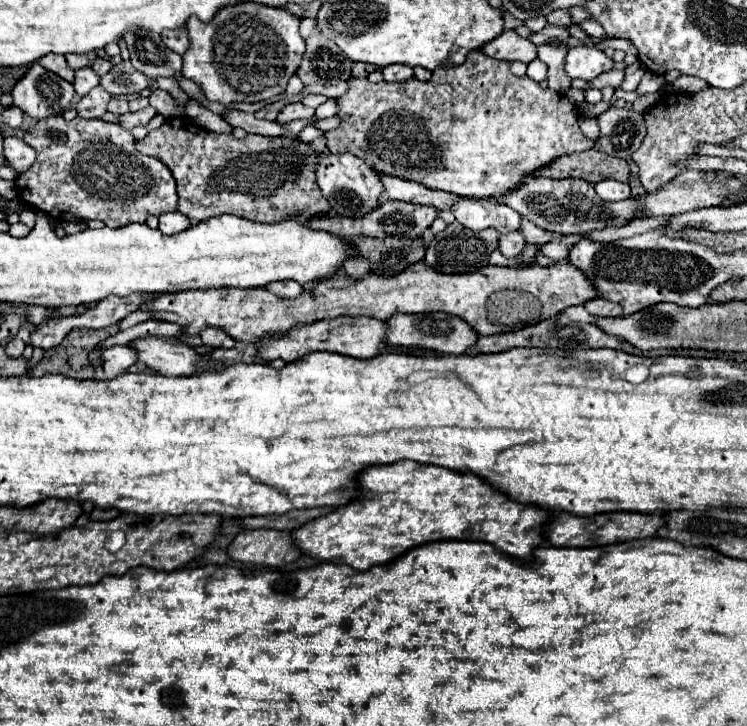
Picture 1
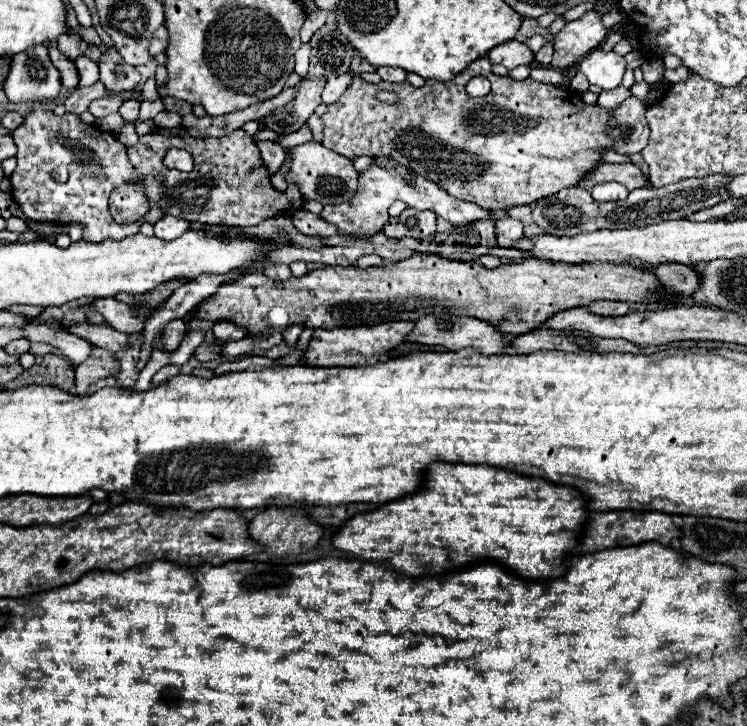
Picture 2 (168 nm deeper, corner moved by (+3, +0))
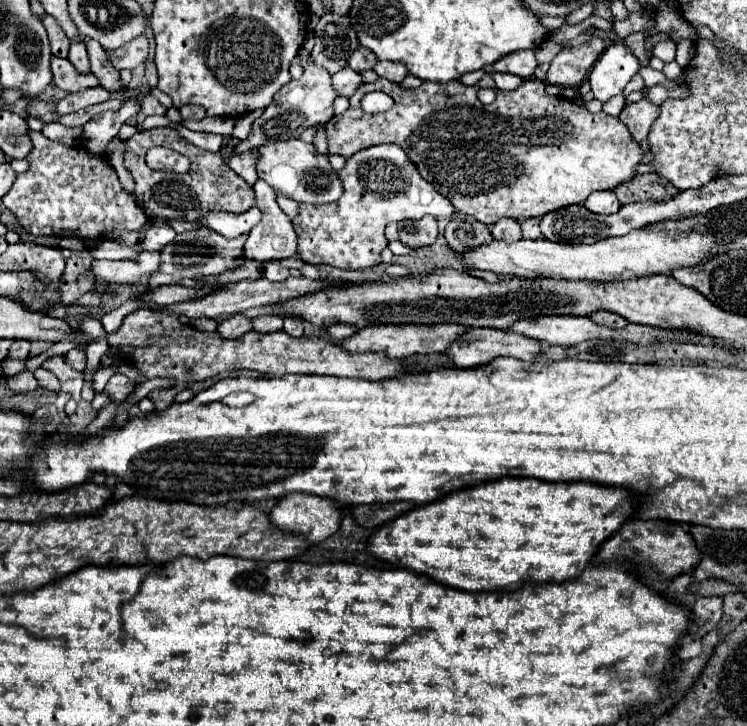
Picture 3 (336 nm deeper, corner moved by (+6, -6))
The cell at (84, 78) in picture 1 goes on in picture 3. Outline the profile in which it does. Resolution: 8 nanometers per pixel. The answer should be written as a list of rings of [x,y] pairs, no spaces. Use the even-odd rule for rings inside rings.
[[[72,40],[68,60],[70,60],[72,66],[74,66],[76,70],[80,70],[82,74],[90,74],[90,62],[88,62],[88,54],[86,54],[86,46],[84,46],[84,42],[80,42],[80,40]]]

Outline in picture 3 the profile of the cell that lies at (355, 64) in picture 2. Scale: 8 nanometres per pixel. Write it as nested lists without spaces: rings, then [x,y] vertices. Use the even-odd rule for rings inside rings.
[[[358,46],[358,50],[352,54],[352,58],[350,58],[350,68],[352,70],[358,70],[358,72],[364,72],[364,70],[372,70],[374,66],[376,66],[376,56],[370,52],[370,50],[366,50],[366,48],[362,48],[362,46]]]

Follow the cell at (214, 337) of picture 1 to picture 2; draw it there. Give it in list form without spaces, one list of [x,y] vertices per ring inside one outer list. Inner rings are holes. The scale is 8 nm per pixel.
[[[217,322],[213,326],[213,334],[217,340],[223,342],[233,342],[233,340],[241,340],[243,336],[247,336],[247,332],[243,332],[243,328],[231,324],[231,322]]]

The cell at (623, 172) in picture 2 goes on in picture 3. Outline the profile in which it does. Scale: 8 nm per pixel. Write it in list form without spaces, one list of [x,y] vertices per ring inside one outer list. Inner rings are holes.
[[[638,174],[636,178],[616,186],[614,192],[622,204],[642,200],[664,200],[678,194],[678,190],[658,174]]]

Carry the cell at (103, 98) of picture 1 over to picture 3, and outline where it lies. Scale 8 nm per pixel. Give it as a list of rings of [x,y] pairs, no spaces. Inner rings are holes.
[[[94,86],[94,88],[82,90],[82,92],[64,96],[64,98],[58,102],[56,110],[58,110],[60,116],[66,116],[66,114],[70,114],[70,112],[78,112],[78,110],[88,108],[88,106],[92,106],[92,104],[106,102],[108,98],[110,98],[110,92],[108,92],[108,90],[104,90],[102,86]]]

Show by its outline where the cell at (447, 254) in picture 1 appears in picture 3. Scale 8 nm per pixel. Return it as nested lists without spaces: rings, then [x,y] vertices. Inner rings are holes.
[[[456,214],[448,226],[446,226],[446,242],[452,250],[456,252],[466,252],[466,250],[476,250],[476,246],[490,244],[494,238],[482,222],[476,222],[476,218],[466,216],[466,214]]]

